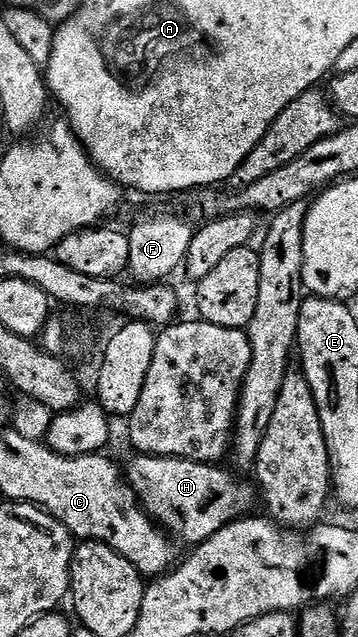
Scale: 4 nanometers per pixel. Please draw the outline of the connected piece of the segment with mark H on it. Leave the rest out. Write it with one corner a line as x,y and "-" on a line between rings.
143,454
133,455
133,460
126,464
126,479
140,503
144,506
144,511
157,521
159,527
167,530
169,533
181,536
188,543
188,546
201,544
203,540
208,540
222,526
230,522
240,520
249,515
252,508
258,504
258,488
255,483
247,484
244,480
239,480
235,476
235,471
227,472
216,464
203,464
193,460
179,460
173,456
145,456

